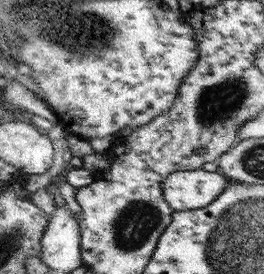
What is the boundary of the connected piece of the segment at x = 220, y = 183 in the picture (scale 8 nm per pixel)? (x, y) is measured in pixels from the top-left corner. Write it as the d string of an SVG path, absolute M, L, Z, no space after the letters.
M203 168L177 171L162 183L165 199L175 211L201 209L216 201L227 188L227 180Z

